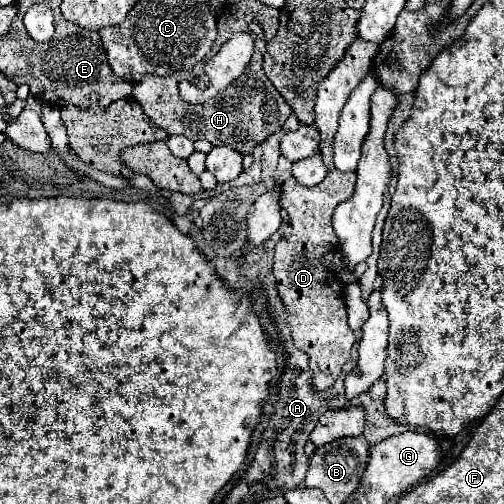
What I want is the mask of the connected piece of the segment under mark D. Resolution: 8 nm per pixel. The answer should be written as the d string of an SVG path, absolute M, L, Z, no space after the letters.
M331 170L325 182L305 188L295 178L283 182L283 210L291 218L291 234L285 234L275 244L275 264L273 274L277 278L277 292L285 304L287 324L291 328L291 338L295 348L309 356L311 366L311 386L323 392L335 384L341 374L343 364L349 360L355 336L347 326L347 314L343 306L343 282L337 280L333 272L327 272L319 258L327 252L337 252L337 238L331 226L331 214L339 202L351 198L356 184L356 174L343 174Z

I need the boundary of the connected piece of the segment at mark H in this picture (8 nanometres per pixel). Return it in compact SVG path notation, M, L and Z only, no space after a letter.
M249 66L219 96L215 96L203 104L189 104L179 96L175 74L167 76L167 78L159 78L159 76L149 74L147 78L143 78L141 82L135 84L133 98L143 106L147 116L157 126L167 130L169 136L183 134L189 140L209 140L215 146L227 144L227 146L233 146L241 154L251 154L253 148L259 144L253 144L253 134L249 134L249 122L241 122L241 106L243 106L241 96L247 96L247 84L249 84Z

